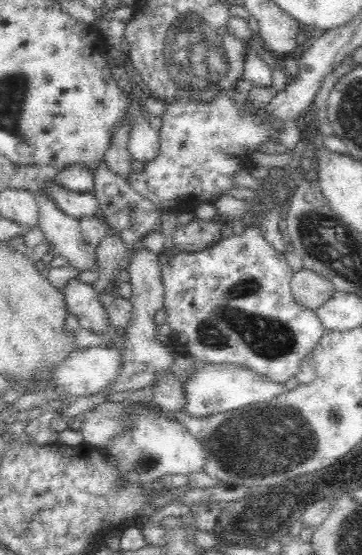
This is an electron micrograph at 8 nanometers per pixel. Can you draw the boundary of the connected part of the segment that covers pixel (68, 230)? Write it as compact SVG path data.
M36 194L36 201L40 210L38 228L52 244L54 254L63 256L78 272L97 270L95 249L83 240L78 219L67 216L45 195Z

